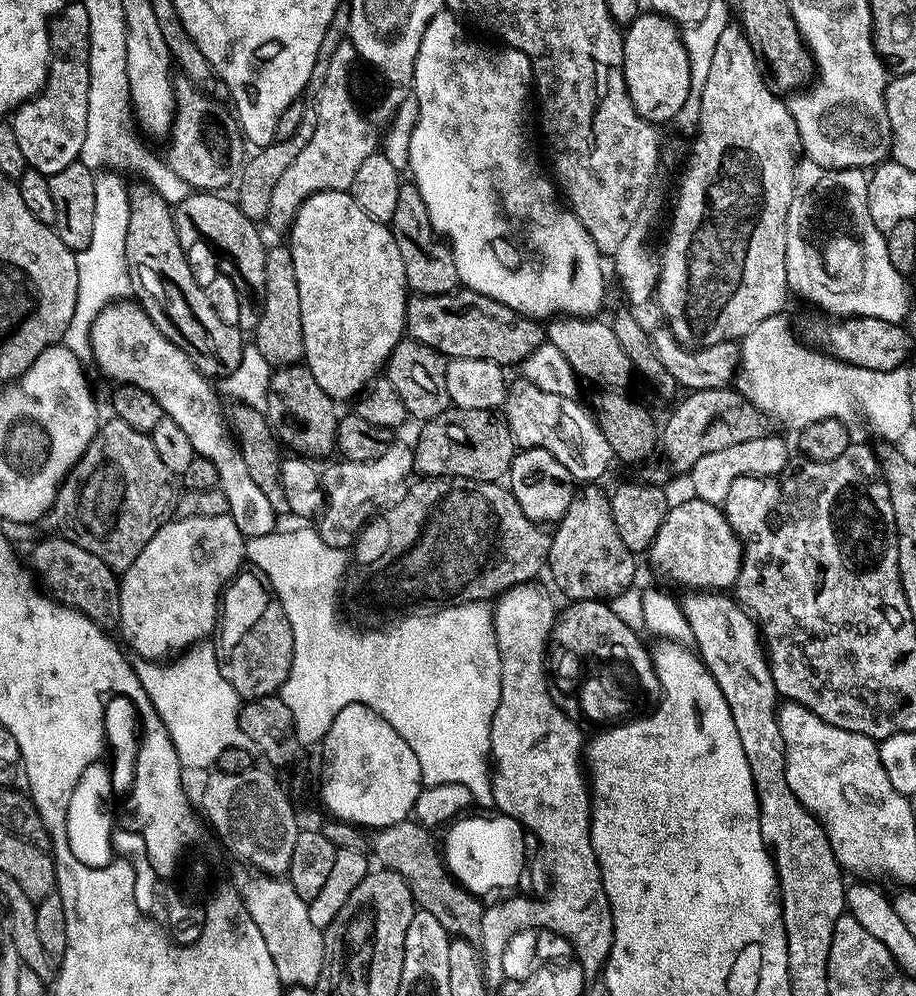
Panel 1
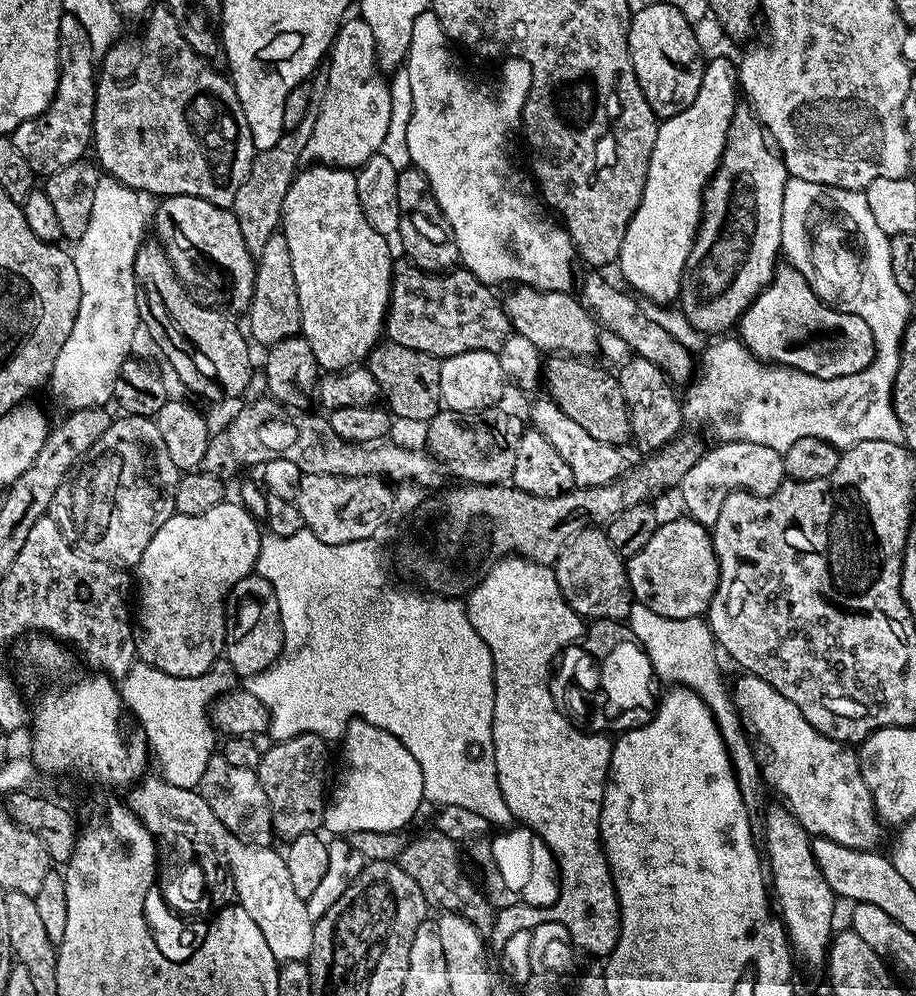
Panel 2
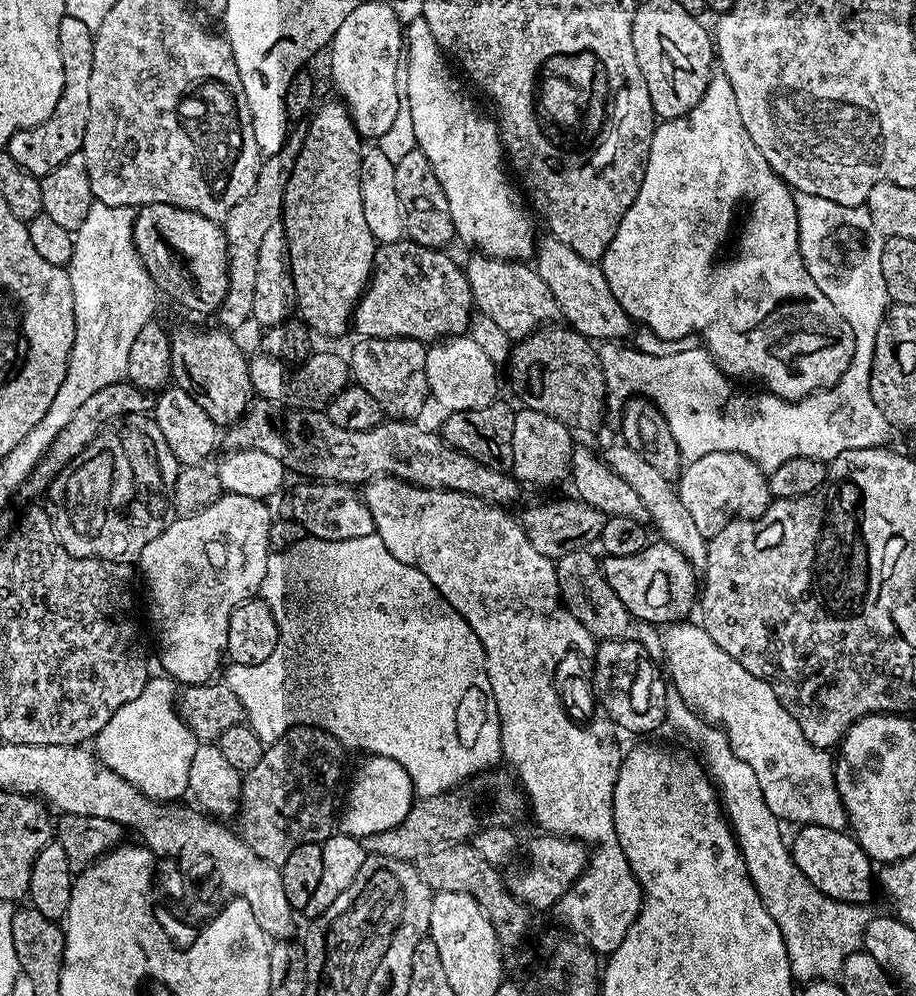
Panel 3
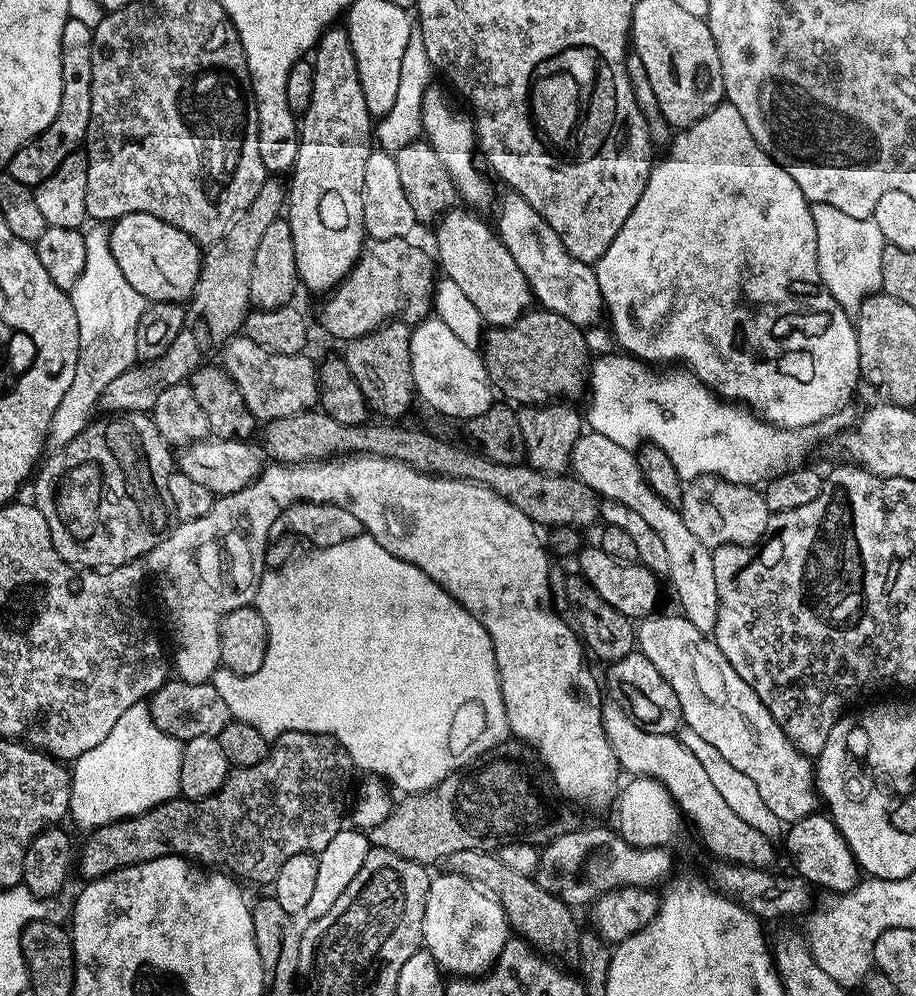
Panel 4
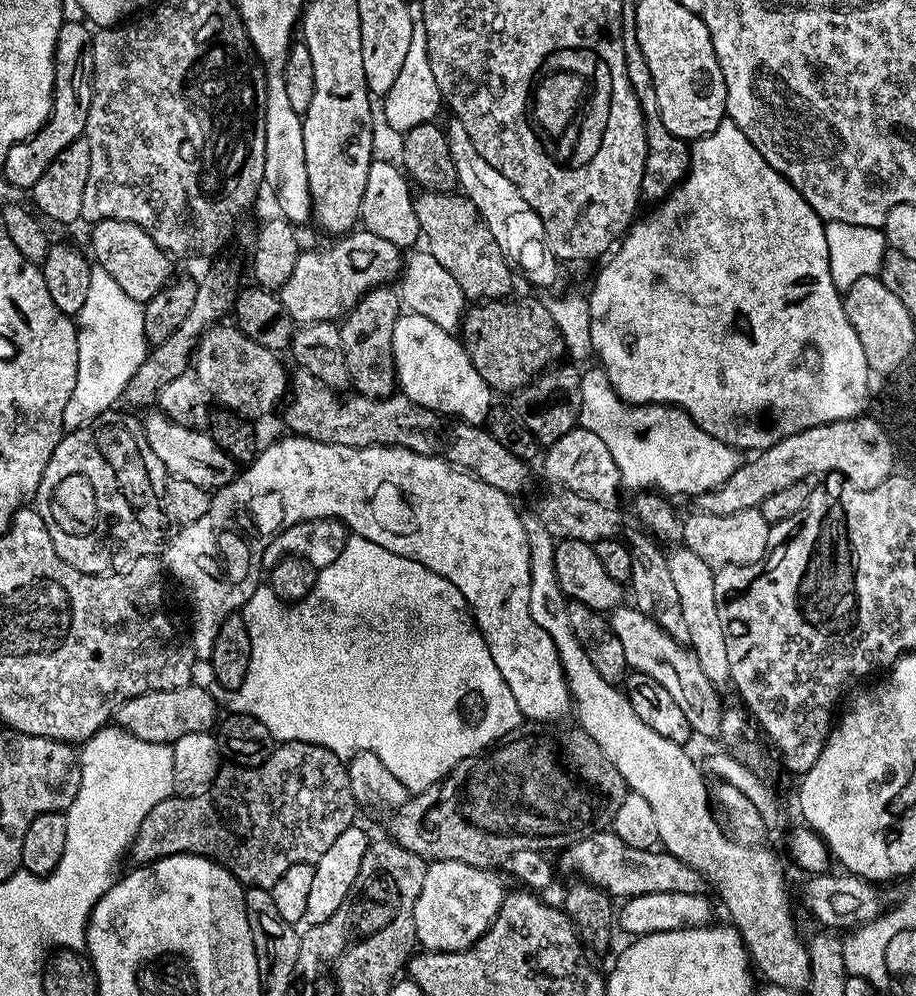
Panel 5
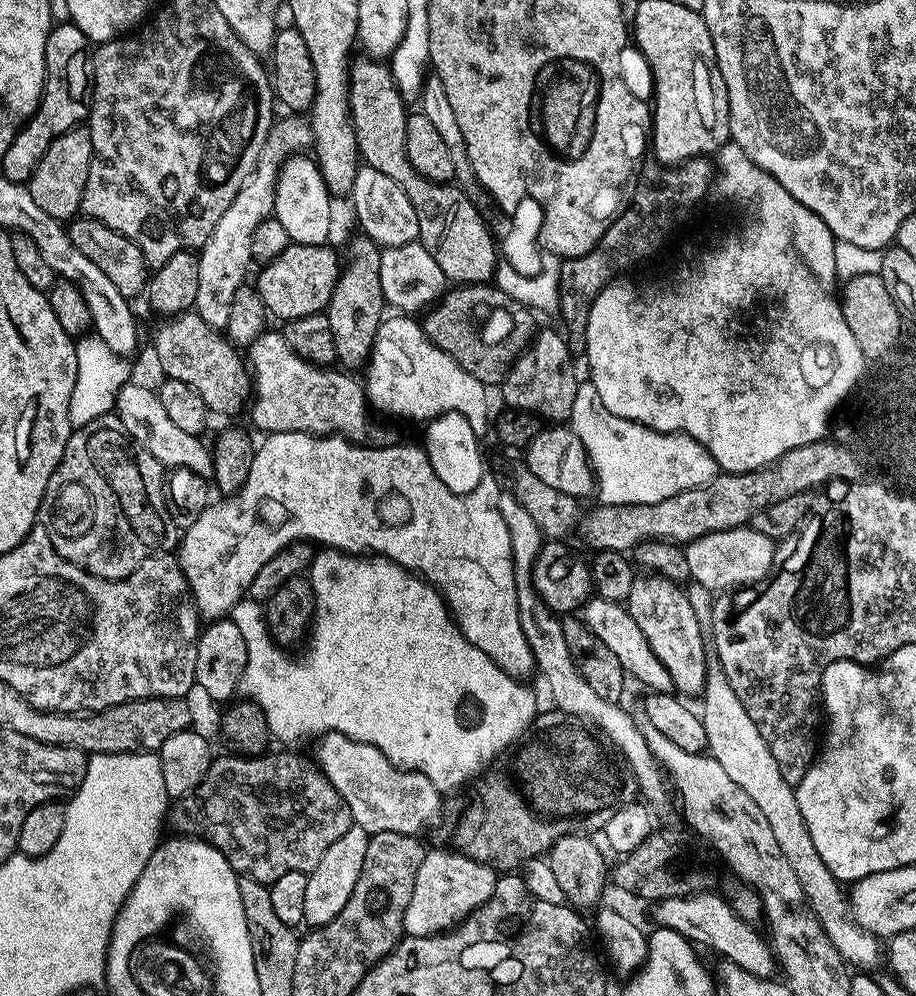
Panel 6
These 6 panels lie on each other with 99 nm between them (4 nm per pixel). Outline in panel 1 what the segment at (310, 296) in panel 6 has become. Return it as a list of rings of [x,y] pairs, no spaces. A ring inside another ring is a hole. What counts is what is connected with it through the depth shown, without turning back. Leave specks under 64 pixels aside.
[[[457,290],[437,296],[413,295],[406,306],[404,326],[411,339],[422,342],[453,360],[478,358],[501,366],[509,366],[508,364],[519,365],[538,345],[545,343],[545,329],[539,328],[536,324],[539,323],[535,319],[516,315],[514,310],[510,310],[505,304],[494,298],[486,298],[477,292]]]

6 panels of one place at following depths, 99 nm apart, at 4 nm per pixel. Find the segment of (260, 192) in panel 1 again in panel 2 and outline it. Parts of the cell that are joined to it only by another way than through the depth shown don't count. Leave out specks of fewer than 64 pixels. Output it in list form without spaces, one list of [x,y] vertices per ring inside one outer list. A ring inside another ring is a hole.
[[[321,66],[312,73],[310,105],[302,122],[282,133],[278,142],[270,146],[270,150],[257,152],[242,186],[238,186],[238,194],[234,194],[231,210],[238,218],[238,226],[242,229],[242,238],[246,238],[246,246],[254,254],[260,253],[272,233],[281,227],[286,190],[290,190],[292,180],[302,164],[302,150],[306,150],[306,142],[310,142],[310,134],[314,134],[314,122],[318,122],[318,114],[322,111],[322,102],[326,98],[327,81],[327,67]]]

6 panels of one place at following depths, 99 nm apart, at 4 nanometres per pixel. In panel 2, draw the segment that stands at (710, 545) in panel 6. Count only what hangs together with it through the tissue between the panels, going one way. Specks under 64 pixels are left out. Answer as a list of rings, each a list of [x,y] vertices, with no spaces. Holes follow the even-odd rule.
[[[729,440],[709,447],[704,457],[690,470],[686,470],[686,478],[678,486],[678,493],[688,507],[687,515],[699,524],[711,526],[716,523],[718,510],[722,502],[732,492],[752,492],[756,496],[769,496],[784,483],[784,457],[778,450],[770,450],[770,446],[758,446],[754,442]]]

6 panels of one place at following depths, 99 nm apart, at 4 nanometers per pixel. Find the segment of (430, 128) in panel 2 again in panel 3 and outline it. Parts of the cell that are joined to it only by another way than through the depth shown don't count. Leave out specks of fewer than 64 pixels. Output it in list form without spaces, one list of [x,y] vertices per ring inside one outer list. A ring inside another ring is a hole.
[[[413,16],[406,24],[406,67],[402,82],[410,102],[416,147],[430,158],[430,166],[434,166],[434,174],[438,174],[438,182],[442,182],[456,235],[485,256],[531,261],[538,251],[533,213],[526,207],[521,189],[514,180],[512,185],[508,177],[497,121],[491,115],[483,116],[472,109],[472,100],[464,96],[464,88],[460,85],[461,77],[452,76],[453,65],[438,42],[434,42],[430,26],[426,26],[423,16]]]

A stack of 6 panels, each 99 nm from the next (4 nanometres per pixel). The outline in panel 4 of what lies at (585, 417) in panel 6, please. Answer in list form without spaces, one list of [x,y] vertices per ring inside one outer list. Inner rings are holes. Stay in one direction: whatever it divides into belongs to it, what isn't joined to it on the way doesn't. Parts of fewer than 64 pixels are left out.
[[[627,354],[595,357],[590,364],[587,387],[590,396],[592,392],[588,416],[586,412],[586,424],[591,431],[606,434],[610,442],[618,442],[618,446],[629,450],[639,449],[645,442],[657,444],[670,458],[674,470],[684,482],[697,480],[699,476],[718,476],[735,484],[756,486],[767,481],[777,470],[789,469],[803,461],[800,459],[824,440],[820,428],[812,425],[799,430],[777,428],[739,403],[721,400],[693,372],[657,370]]]

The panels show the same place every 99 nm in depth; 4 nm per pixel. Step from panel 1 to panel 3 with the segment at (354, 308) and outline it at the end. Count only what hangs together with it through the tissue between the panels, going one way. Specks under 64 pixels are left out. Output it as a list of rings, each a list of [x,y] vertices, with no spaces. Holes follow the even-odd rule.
[[[335,103],[324,104],[321,108],[319,105],[307,121],[308,136],[304,140],[304,149],[300,151],[294,162],[294,174],[290,174],[290,186],[286,186],[282,217],[288,239],[288,257],[294,278],[299,319],[303,320],[313,333],[321,332],[324,336],[340,336],[344,331],[349,331],[352,309],[368,287],[378,247],[374,234],[370,234],[370,226],[366,226],[366,214],[362,214],[360,189],[362,138],[348,116],[345,104]]]

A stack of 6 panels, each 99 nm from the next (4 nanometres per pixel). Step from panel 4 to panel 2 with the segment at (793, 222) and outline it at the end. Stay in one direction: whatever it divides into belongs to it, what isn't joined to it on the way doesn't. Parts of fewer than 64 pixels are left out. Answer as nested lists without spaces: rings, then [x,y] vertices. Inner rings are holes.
[[[716,56],[705,63],[702,86],[694,97],[694,102],[690,102],[686,110],[659,121],[660,129],[656,135],[654,150],[650,154],[642,202],[622,238],[618,261],[618,269],[620,268],[621,274],[624,275],[623,283],[633,293],[641,297],[644,295],[656,304],[668,304],[671,300],[673,303],[680,295],[680,279],[684,277],[686,258],[694,246],[696,231],[700,228],[700,214],[704,210],[704,190],[716,173],[716,167],[724,153],[724,143],[738,107],[736,96],[738,100],[737,65],[733,61],[731,64],[724,56]],[[787,262],[777,267],[771,282],[756,295],[751,306],[744,311],[738,321],[739,328],[739,339],[757,360],[785,368],[797,368],[799,372],[827,380],[835,376],[856,375],[866,370],[872,365],[876,346],[870,334],[870,326],[866,326],[862,318],[849,312],[837,312],[836,309],[829,308],[818,298],[818,294],[814,294],[810,282],[806,282],[802,274],[798,274],[798,270]]]

